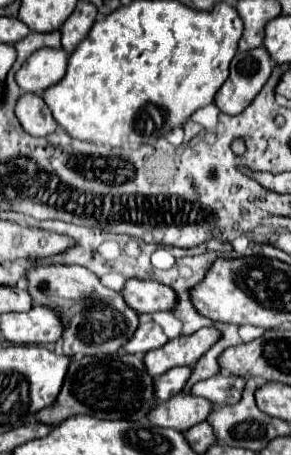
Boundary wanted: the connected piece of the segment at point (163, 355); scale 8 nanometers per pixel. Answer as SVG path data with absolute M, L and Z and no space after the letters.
M215 327L199 329L193 335L181 335L171 339L165 347L149 351L145 355L145 367L153 379L167 373L171 367L177 365L195 365L203 353L207 353L217 341L221 339L221 331Z

